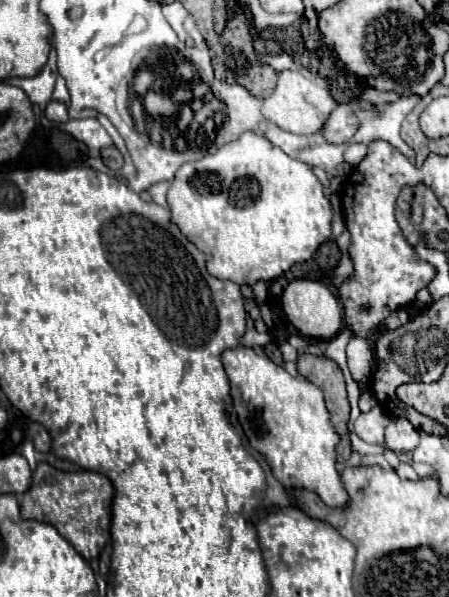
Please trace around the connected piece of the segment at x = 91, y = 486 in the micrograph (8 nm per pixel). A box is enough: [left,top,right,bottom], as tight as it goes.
[21,463,113,559]

